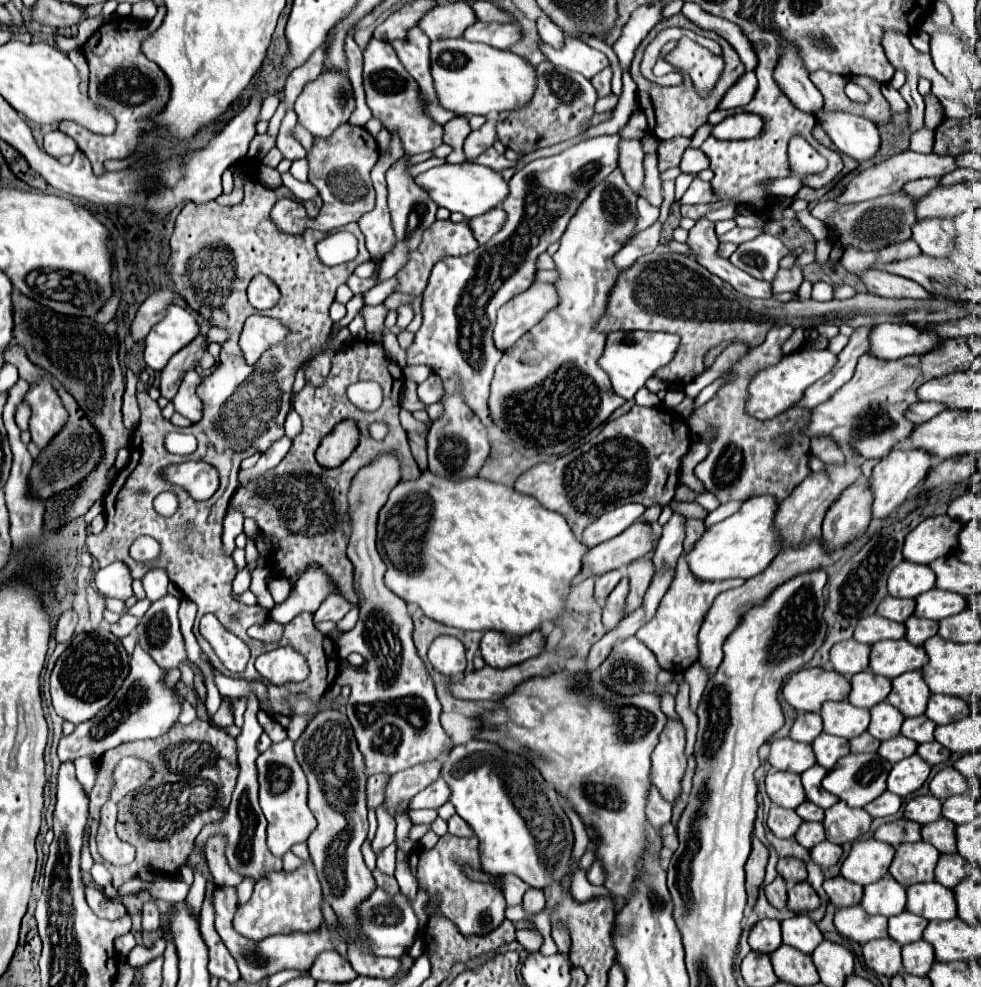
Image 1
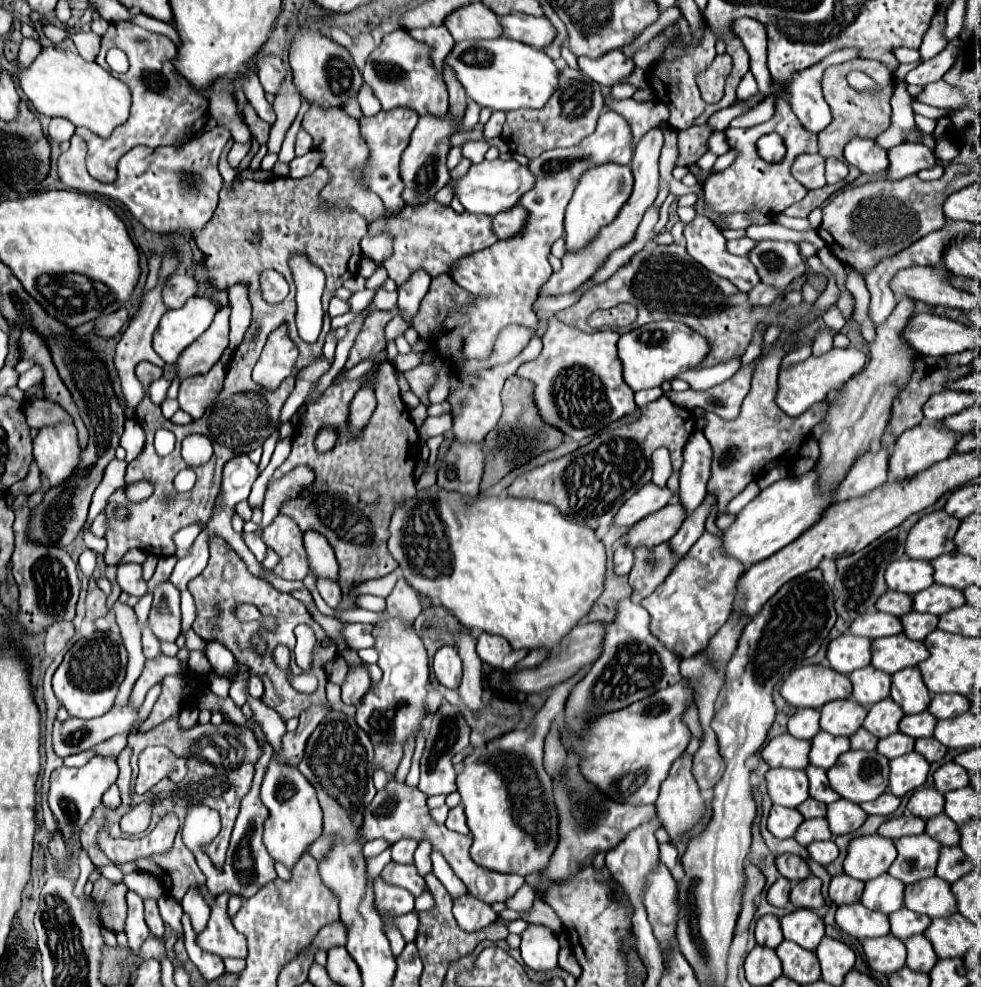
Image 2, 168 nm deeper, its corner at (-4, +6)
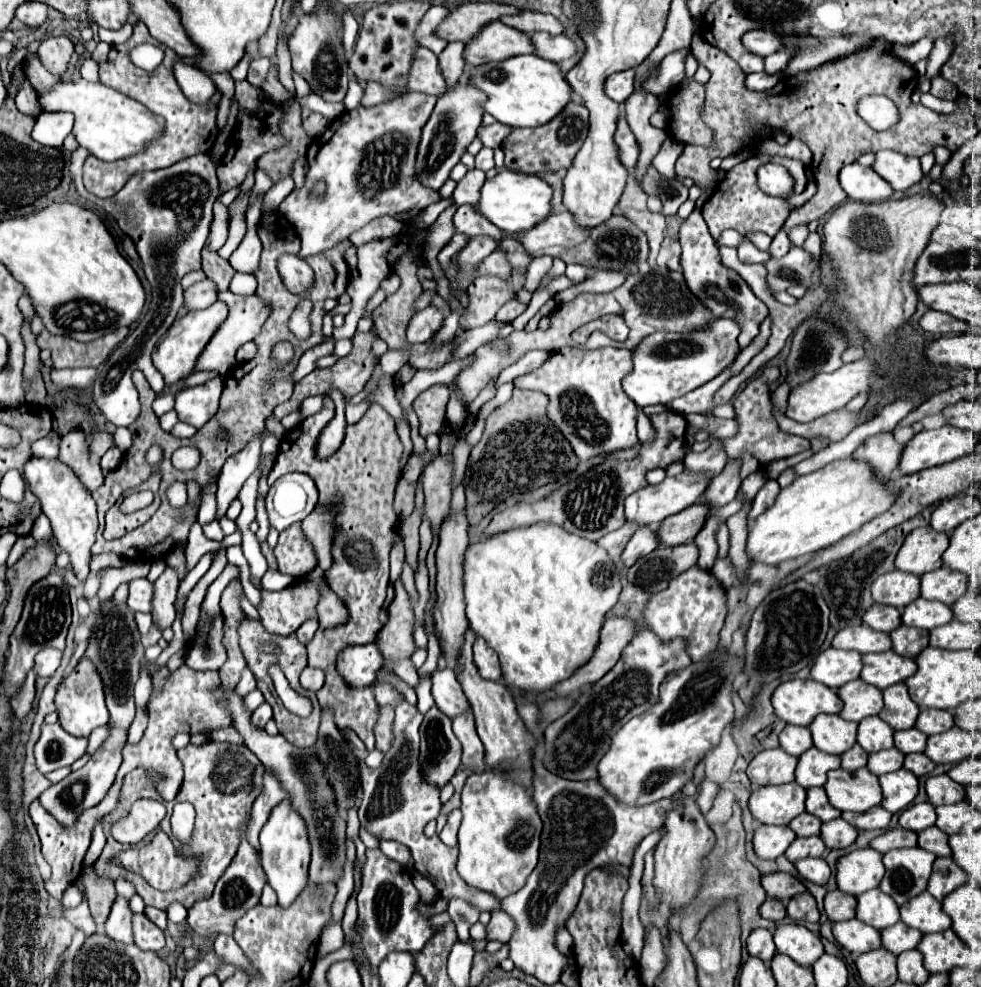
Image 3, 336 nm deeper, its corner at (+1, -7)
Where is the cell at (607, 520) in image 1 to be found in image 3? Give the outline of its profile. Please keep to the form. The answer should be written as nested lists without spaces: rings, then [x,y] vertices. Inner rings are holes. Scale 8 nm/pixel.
[[[683,470],[675,478],[665,478],[657,486],[647,486],[647,488],[631,494],[625,500],[625,516],[627,516],[627,520],[633,520],[641,526],[649,526],[649,524],[659,526],[667,516],[673,516],[673,514],[697,504],[701,500],[703,492],[707,490],[707,486],[709,486],[707,474],[691,474],[691,470]]]

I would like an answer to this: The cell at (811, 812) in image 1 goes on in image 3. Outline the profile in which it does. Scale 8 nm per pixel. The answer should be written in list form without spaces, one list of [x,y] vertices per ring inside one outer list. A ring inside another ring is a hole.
[[[803,812],[799,814],[799,818],[793,818],[789,822],[789,828],[797,834],[797,836],[819,836],[819,828],[821,828],[821,820]]]

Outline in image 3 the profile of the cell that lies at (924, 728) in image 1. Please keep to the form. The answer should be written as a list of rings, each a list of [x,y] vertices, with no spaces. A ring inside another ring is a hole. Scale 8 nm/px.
[[[917,728],[895,732],[893,738],[895,738],[895,748],[899,748],[903,754],[923,752],[925,750],[925,742],[927,742],[927,736],[923,732],[919,732]]]

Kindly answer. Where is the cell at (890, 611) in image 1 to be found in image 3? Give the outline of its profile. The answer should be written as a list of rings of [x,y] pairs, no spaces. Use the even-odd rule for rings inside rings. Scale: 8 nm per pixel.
[[[873,604],[867,614],[863,614],[863,622],[877,632],[891,632],[901,624],[901,614],[893,606]]]

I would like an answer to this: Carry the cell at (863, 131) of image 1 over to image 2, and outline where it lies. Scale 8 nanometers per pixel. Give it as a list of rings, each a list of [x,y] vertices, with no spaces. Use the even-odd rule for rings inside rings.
[[[852,137],[844,149],[844,157],[850,165],[856,165],[862,173],[884,173],[888,169],[888,151],[868,137]]]

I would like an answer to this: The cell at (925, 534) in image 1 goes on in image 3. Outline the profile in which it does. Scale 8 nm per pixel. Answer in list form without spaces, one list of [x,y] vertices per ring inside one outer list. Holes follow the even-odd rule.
[[[929,526],[917,528],[907,534],[897,558],[895,568],[923,576],[925,572],[943,566],[941,556],[949,546],[949,536],[945,532],[935,532]]]

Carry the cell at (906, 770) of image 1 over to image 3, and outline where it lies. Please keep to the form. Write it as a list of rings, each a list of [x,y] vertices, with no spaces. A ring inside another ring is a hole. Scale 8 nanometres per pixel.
[[[903,768],[897,772],[891,772],[891,774],[879,776],[879,782],[883,788],[881,806],[893,814],[907,808],[919,790],[915,774],[911,774],[909,770],[903,770]]]

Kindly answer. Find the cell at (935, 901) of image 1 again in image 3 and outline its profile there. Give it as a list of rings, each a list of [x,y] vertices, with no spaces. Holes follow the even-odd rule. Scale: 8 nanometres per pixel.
[[[923,892],[909,902],[905,902],[901,908],[901,922],[905,922],[911,928],[917,928],[919,932],[943,932],[951,928],[951,918],[941,910],[939,900],[935,900],[929,892]]]

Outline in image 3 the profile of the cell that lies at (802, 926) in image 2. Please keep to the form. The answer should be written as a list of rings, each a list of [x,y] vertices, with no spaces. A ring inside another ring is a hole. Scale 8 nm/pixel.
[[[781,924],[775,930],[775,946],[779,954],[793,958],[797,964],[813,966],[823,956],[823,944],[819,936],[809,932],[801,924]]]

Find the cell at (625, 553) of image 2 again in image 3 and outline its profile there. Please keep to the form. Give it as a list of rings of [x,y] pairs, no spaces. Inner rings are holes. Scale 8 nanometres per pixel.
[[[639,526],[639,530],[631,536],[625,552],[621,554],[621,562],[625,564],[625,570],[633,566],[633,562],[649,552],[653,552],[659,546],[659,538],[655,528],[651,526]]]

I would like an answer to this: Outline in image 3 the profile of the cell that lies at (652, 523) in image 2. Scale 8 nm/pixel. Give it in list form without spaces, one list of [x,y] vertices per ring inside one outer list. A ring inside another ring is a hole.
[[[697,502],[679,514],[665,518],[657,530],[661,544],[665,546],[679,546],[693,542],[699,530],[705,526],[709,514],[709,506],[705,502]]]

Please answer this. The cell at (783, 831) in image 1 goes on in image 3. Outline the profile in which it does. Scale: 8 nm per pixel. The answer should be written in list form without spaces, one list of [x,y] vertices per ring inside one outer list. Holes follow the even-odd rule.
[[[759,826],[753,836],[753,850],[763,860],[775,860],[785,854],[795,838],[789,826]]]

